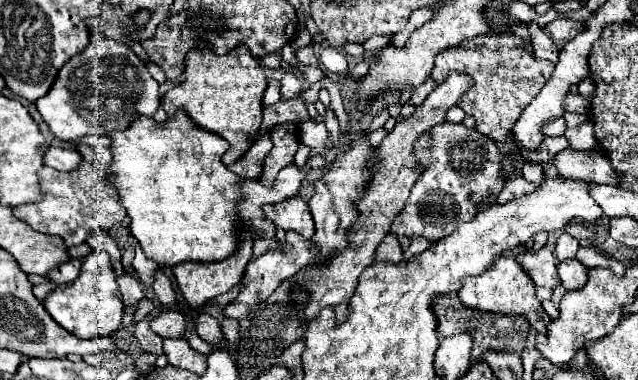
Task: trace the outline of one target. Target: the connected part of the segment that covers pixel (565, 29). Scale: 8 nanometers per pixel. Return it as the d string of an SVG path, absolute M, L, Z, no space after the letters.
M557 17L555 21L545 25L545 31L549 33L549 37L557 41L571 41L581 29L583 29L581 21L573 21L567 17Z

